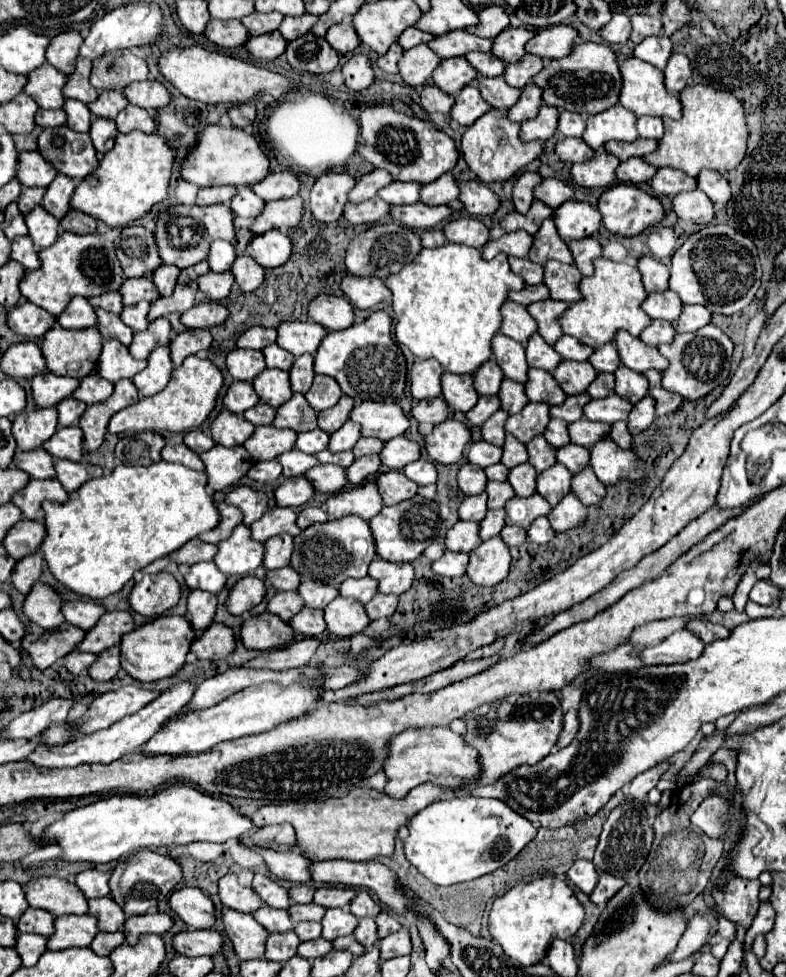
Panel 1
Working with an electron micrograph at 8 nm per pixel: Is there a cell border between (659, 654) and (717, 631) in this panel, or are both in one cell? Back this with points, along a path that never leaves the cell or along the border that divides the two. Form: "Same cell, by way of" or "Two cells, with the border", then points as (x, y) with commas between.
Two cells, with the border (685, 628), (688, 631), (694, 633), (694, 635), (699, 636), (699, 638), (705, 643), (705, 645)

